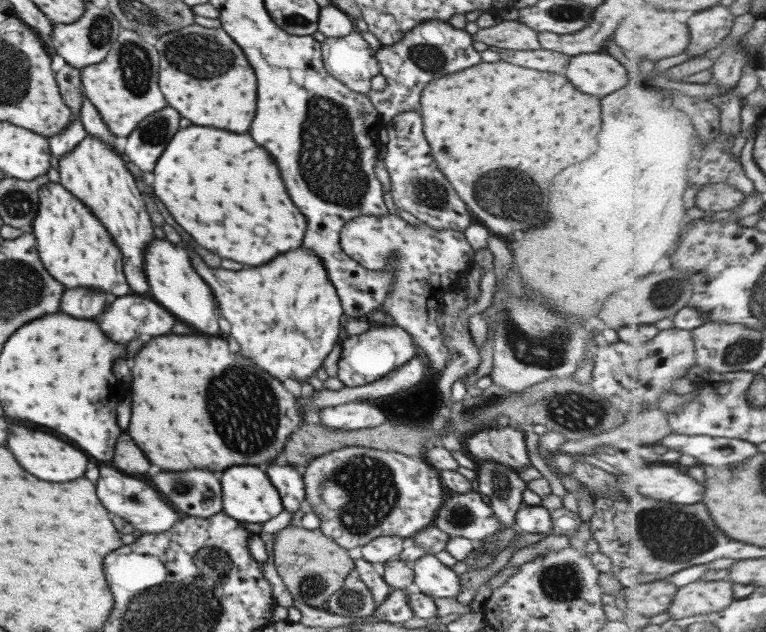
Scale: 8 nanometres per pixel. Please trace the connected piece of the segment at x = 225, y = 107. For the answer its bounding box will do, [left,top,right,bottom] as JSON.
[152,23,256,134]

